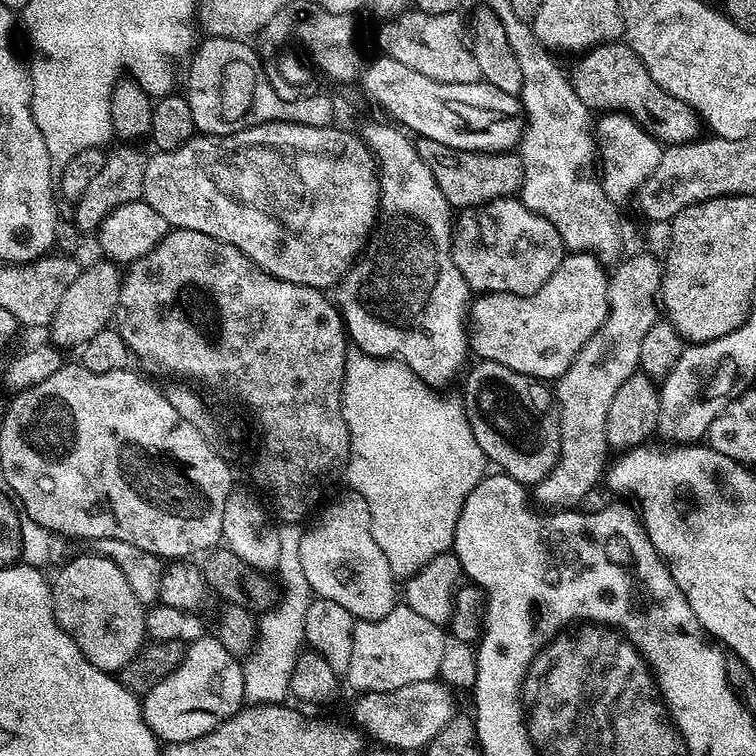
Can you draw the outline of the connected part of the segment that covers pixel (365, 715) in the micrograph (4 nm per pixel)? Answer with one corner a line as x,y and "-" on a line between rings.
427,680
426,682
410,682
410,686
402,686
393,692
366,692
357,697
358,702
354,710
354,716
358,720
357,725
380,744
388,748
420,748
423,749
450,722
450,718
457,715
456,700
452,697
453,689
443,680

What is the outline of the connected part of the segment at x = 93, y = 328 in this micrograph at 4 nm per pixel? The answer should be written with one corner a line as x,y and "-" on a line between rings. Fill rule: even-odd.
100,258
100,261
97,264
92,264
89,266
81,267
80,273
78,274
78,278
74,278
74,282
70,285
70,290
66,290
66,294
62,294
62,302
58,302
58,310
54,310
54,318
52,319
50,325
50,331
52,331
52,337
50,337
51,343
55,345
55,347
61,350
67,350
67,348
72,348
72,350
78,350
84,345
86,342
90,342
90,338
94,338
94,334
98,334
98,330
102,330
103,328
109,327
113,323
112,321
112,312
114,316
114,309
118,305
118,294
120,293
120,282
122,279
122,272
117,265
109,262
107,259

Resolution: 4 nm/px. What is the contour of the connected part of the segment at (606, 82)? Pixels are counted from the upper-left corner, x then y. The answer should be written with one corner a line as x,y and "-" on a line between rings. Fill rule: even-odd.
627,42
597,44
589,48
579,57
576,69
570,72
572,89
578,98
590,110
597,108
597,113
623,112
635,124
642,126
661,145
688,144
692,140
701,139
702,119
699,112
694,111
686,102
674,98
654,78
650,78
650,70
634,54

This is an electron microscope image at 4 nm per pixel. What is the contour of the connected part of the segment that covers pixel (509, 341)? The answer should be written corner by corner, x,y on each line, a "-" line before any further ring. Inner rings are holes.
574,252
565,255
564,261
558,266
558,270
554,270
554,274
550,274
550,278
540,287
534,294
529,296
511,296
508,292
494,292
491,294
480,294
471,301
470,307
466,312
466,335
468,337
468,347
473,353
477,352
480,360
493,360
502,366
510,366
510,370
518,370
518,374
526,374
527,376
535,376
536,379
545,382
555,381
565,370
577,353
582,350
582,346
589,340
592,335
600,329
604,321
605,314
608,312
608,278
609,273
603,270
604,267
597,257
588,252

